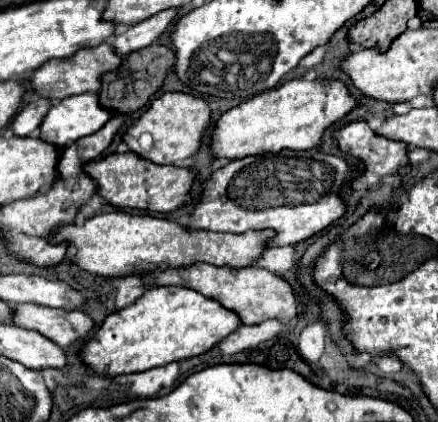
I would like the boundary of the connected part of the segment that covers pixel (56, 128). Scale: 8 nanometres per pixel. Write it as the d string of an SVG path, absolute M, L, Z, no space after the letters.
M85 92L69 96L53 104L41 122L41 140L65 148L83 136L89 136L105 126L117 112L99 104L99 94Z

